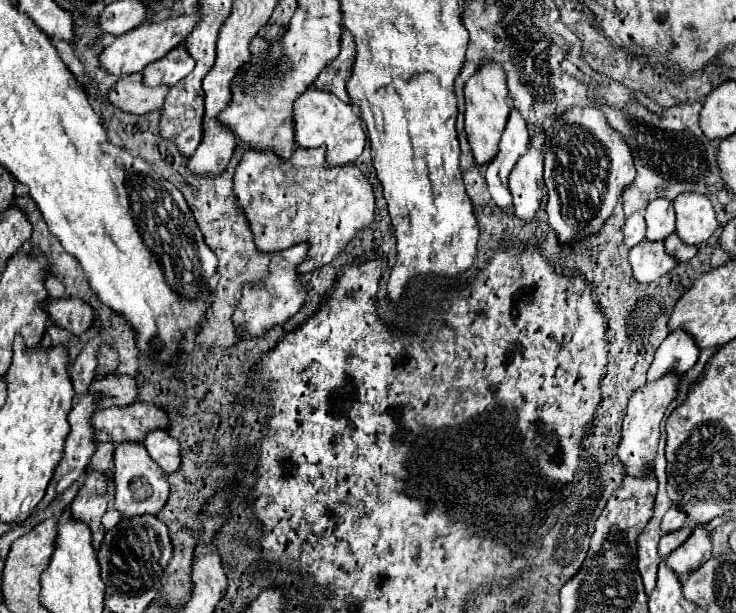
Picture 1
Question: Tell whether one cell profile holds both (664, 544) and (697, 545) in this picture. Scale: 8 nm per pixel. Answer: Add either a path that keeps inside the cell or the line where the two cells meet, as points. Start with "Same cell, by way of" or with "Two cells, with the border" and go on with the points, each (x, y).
Two cells, with the border (665, 560), (675, 549), (678, 549), (685, 541), (689, 540), (692, 528)

